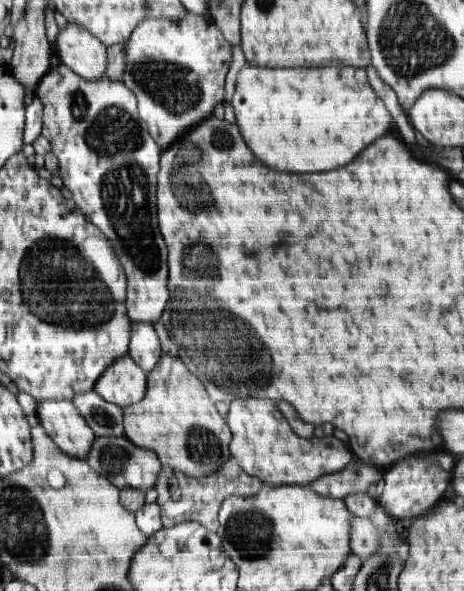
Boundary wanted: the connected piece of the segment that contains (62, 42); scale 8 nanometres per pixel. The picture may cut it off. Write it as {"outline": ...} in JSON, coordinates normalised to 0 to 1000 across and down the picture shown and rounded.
{"outline":[[[144,39],[121,63],[121,90],[129,108],[153,115],[181,135],[226,130],[233,113],[228,74],[198,59],[188,47],[164,39]]]}

